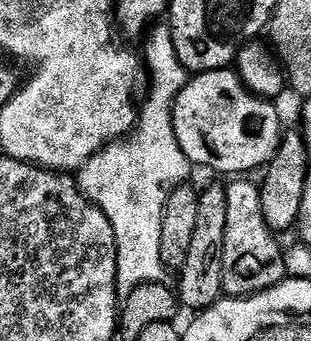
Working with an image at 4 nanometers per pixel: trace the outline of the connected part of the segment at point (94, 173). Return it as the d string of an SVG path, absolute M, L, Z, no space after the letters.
M159 21L150 28L147 39L147 59L145 55L145 67L149 72L151 71L151 88L147 91L147 100L142 100L141 106L137 111L137 122L135 124L135 130L130 135L114 142L108 143L102 151L97 152L86 165L77 173L77 182L79 184L79 190L83 192L83 196L91 203L96 203L101 209L101 213L105 213L105 217L109 217L109 225L113 225L113 233L115 234L115 240L117 241L117 273L119 274L119 290L126 293L133 290L134 287L139 287L143 283L162 283L166 284L169 278L169 272L166 267L163 266L161 261L161 217L165 213L165 201L169 201L169 197L177 190L178 187L184 186L188 182L187 179L193 172L193 165L185 157L185 153L181 153L181 145L177 141L177 133L173 129L173 109L177 97L181 93L181 89L186 85L189 78L189 72L181 65L181 61L177 61L177 49L173 49L173 33L170 26L166 22Z

